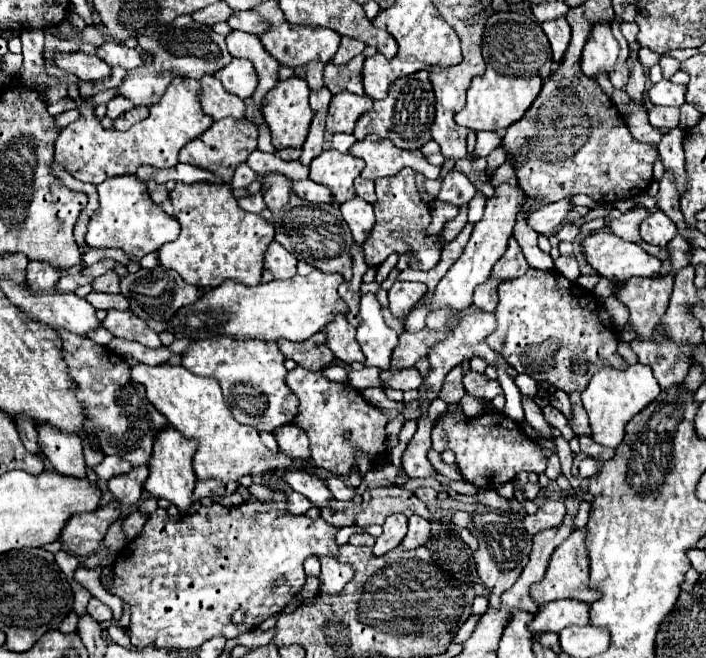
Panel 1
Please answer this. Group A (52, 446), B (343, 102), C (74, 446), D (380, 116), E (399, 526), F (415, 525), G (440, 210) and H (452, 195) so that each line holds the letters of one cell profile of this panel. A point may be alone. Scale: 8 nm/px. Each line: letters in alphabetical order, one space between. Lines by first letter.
A C
B
D
E
F
G
H

